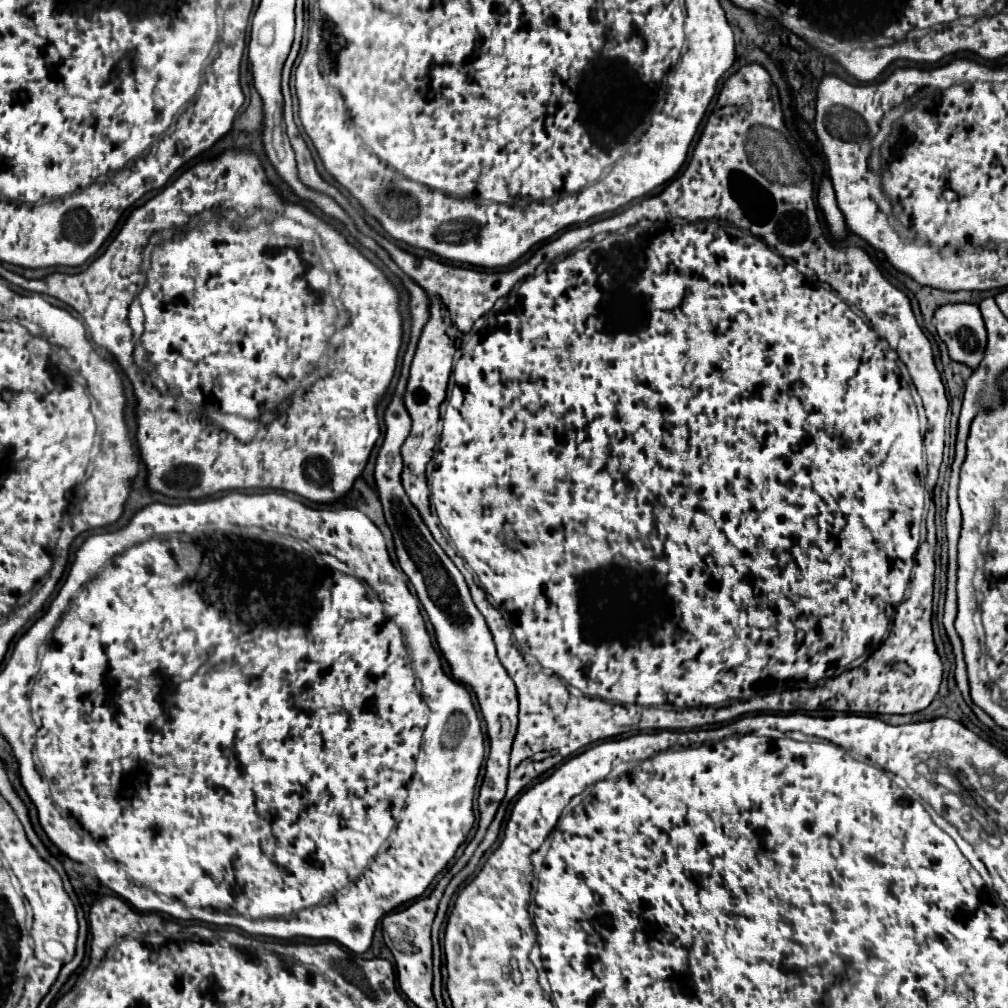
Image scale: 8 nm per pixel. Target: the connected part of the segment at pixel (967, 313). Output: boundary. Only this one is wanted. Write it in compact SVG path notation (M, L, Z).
M946 304L944 308L938 308L934 314L936 320L936 330L938 336L944 340L944 344L948 346L948 354L954 362L966 364L968 368L976 370L980 366L980 360L984 358L984 348L988 344L988 336L986 336L986 328L984 328L984 320L982 314L978 310L976 304Z

